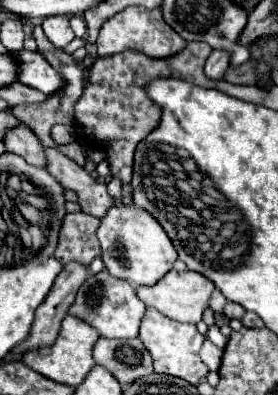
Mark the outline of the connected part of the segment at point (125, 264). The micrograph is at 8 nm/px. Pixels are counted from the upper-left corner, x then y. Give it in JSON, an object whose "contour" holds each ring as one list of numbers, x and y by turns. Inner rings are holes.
{"contour":[[133,204,113,206,101,220,97,236,101,242,101,258,105,262,105,268,115,278,127,280,131,286,153,286,173,268,173,262,177,260,175,248,167,238,165,230,159,226,159,222,155,222,151,214,139,210]]}

